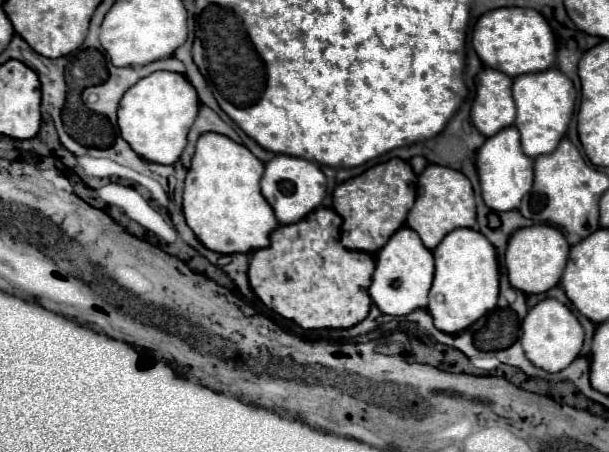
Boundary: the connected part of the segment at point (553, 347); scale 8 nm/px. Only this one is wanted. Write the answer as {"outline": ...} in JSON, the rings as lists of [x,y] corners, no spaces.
{"outline":[[[544,298],[526,314],[522,322],[520,342],[526,352],[526,358],[534,366],[544,368],[548,372],[558,372],[580,354],[584,342],[584,328],[568,306],[564,306],[556,298]]]}

